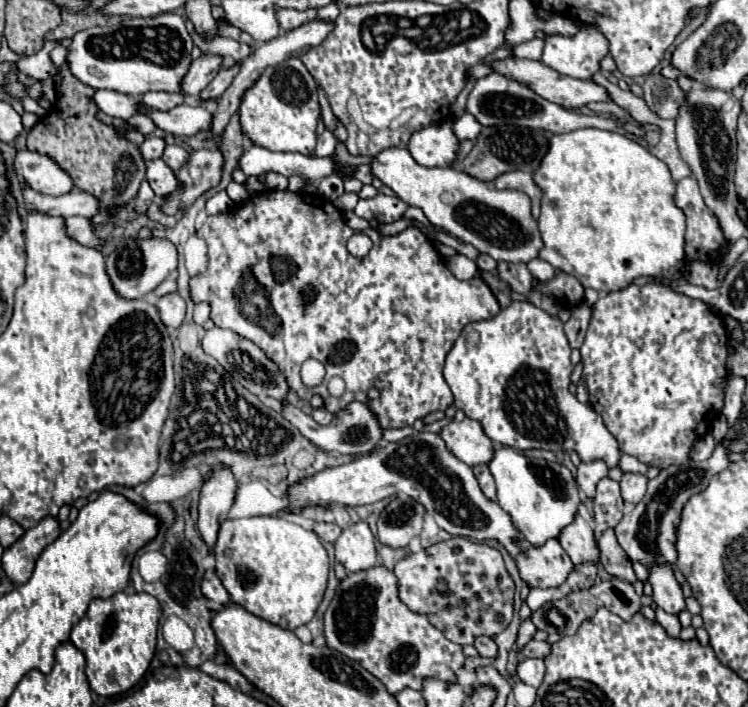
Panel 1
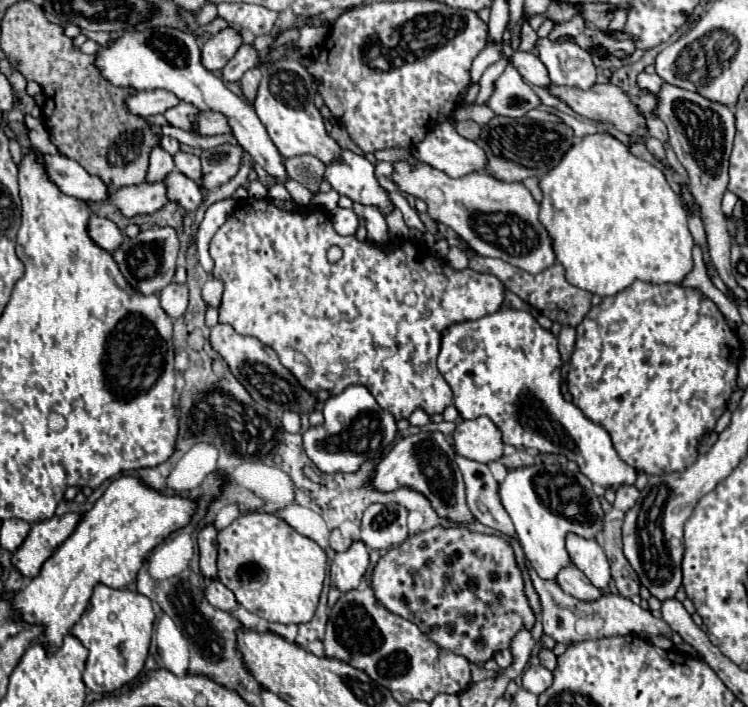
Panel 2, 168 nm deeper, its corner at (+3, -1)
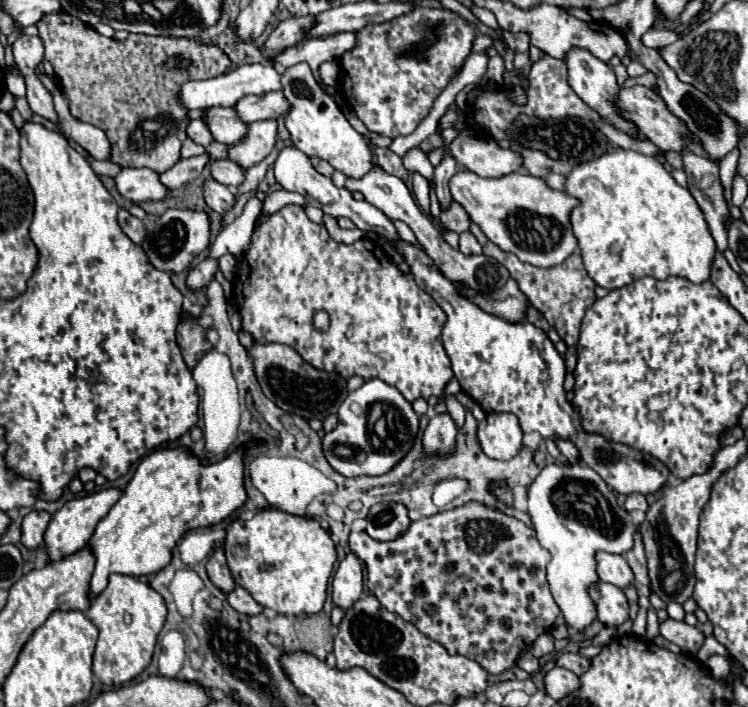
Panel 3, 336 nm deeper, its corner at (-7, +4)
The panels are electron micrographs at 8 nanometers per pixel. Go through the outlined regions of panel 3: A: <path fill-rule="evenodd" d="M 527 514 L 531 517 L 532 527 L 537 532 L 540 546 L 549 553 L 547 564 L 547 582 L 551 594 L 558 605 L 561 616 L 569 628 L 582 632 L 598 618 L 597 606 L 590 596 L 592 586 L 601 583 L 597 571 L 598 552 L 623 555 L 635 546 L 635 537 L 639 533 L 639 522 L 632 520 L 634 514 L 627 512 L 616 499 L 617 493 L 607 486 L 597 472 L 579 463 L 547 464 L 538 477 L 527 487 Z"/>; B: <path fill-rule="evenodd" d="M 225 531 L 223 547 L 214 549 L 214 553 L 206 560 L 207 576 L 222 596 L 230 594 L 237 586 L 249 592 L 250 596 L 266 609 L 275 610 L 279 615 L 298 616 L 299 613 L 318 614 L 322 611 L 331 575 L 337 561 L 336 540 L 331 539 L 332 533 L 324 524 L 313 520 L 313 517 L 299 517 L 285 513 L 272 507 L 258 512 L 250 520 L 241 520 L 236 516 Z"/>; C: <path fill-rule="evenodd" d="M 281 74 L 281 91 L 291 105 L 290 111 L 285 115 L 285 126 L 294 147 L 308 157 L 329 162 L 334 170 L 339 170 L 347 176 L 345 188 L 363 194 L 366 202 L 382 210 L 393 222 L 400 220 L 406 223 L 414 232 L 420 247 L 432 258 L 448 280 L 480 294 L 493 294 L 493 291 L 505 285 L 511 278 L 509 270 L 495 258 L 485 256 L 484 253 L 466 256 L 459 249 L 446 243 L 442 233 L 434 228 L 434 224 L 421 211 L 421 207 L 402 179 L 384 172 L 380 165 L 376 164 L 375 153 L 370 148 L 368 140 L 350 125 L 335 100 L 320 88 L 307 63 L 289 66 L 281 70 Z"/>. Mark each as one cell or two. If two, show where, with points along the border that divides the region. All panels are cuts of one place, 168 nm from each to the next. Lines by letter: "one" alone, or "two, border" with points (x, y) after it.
A: one
B: two, border (223, 547), (227, 568), (236, 584)
C: two, border (376, 164), (362, 177), (347, 178)

